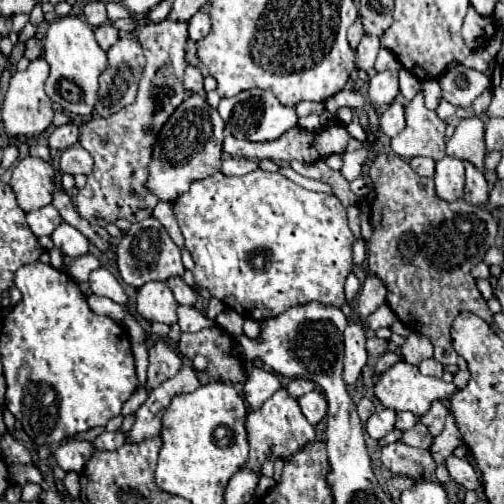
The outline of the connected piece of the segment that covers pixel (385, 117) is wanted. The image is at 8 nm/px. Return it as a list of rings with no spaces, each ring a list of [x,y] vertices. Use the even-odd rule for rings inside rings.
[[[395,101],[389,105],[387,111],[381,113],[379,117],[379,127],[385,135],[393,137],[399,135],[405,129],[405,105],[401,101]]]

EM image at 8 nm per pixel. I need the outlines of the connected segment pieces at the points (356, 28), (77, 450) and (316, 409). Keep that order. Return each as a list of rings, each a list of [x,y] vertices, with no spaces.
[[[361,17],[349,27],[349,43],[351,43],[351,47],[355,50],[358,44],[361,41],[361,37],[365,35],[365,31],[363,31],[363,25],[361,25]]]
[[[71,439],[67,443],[63,443],[61,447],[55,449],[53,457],[57,461],[57,465],[63,471],[77,471],[81,473],[85,463],[89,461],[89,457],[93,455],[95,445],[91,441],[79,441],[79,439]]]
[[[317,391],[307,393],[307,395],[299,397],[299,405],[311,425],[317,425],[327,415],[327,399],[323,393],[317,393]]]

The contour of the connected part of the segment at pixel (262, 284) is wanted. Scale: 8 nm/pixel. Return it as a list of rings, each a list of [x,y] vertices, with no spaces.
[[[261,169],[241,177],[217,173],[193,183],[185,195],[177,197],[175,215],[185,237],[185,247],[195,261],[195,283],[239,315],[261,321],[309,301],[337,307],[345,303],[343,287],[353,269],[351,245],[355,235],[347,225],[345,207],[335,195],[303,189],[281,173],[267,173]]]

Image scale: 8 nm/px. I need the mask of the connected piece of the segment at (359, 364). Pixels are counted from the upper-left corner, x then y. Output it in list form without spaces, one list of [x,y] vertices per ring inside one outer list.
[[[351,319],[345,329],[345,369],[343,369],[343,381],[355,383],[361,375],[361,369],[367,363],[367,351],[365,351],[365,325],[361,321]]]

